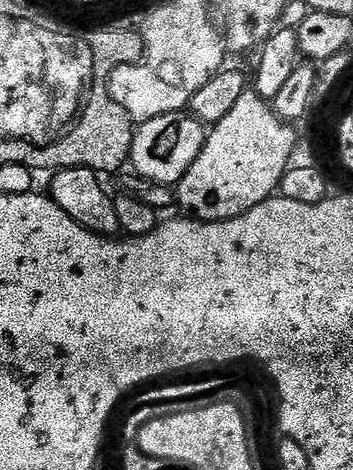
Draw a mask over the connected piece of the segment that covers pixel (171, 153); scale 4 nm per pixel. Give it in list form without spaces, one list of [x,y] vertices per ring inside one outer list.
[[[180,111],[169,115],[161,115],[157,119],[149,119],[142,122],[135,130],[135,138],[129,158],[130,168],[135,168],[132,170],[147,181],[152,181],[158,185],[178,186],[180,179],[187,174],[189,167],[193,167],[197,155],[203,150],[204,140],[205,125],[198,118],[192,116],[190,112]]]

